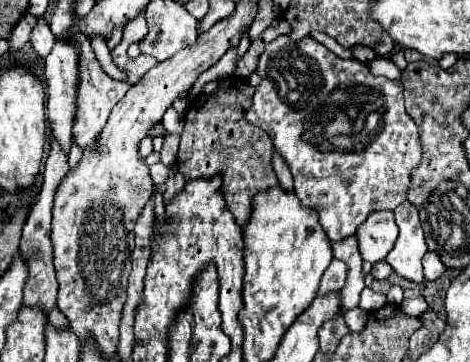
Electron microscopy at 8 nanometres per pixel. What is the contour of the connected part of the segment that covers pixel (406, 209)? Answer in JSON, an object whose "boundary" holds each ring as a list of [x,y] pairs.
{"boundary":[[[403,202],[395,208],[395,222],[399,226],[399,238],[387,254],[387,262],[399,276],[411,282],[425,282],[421,260],[427,252],[427,244],[417,208],[411,202]]]}

